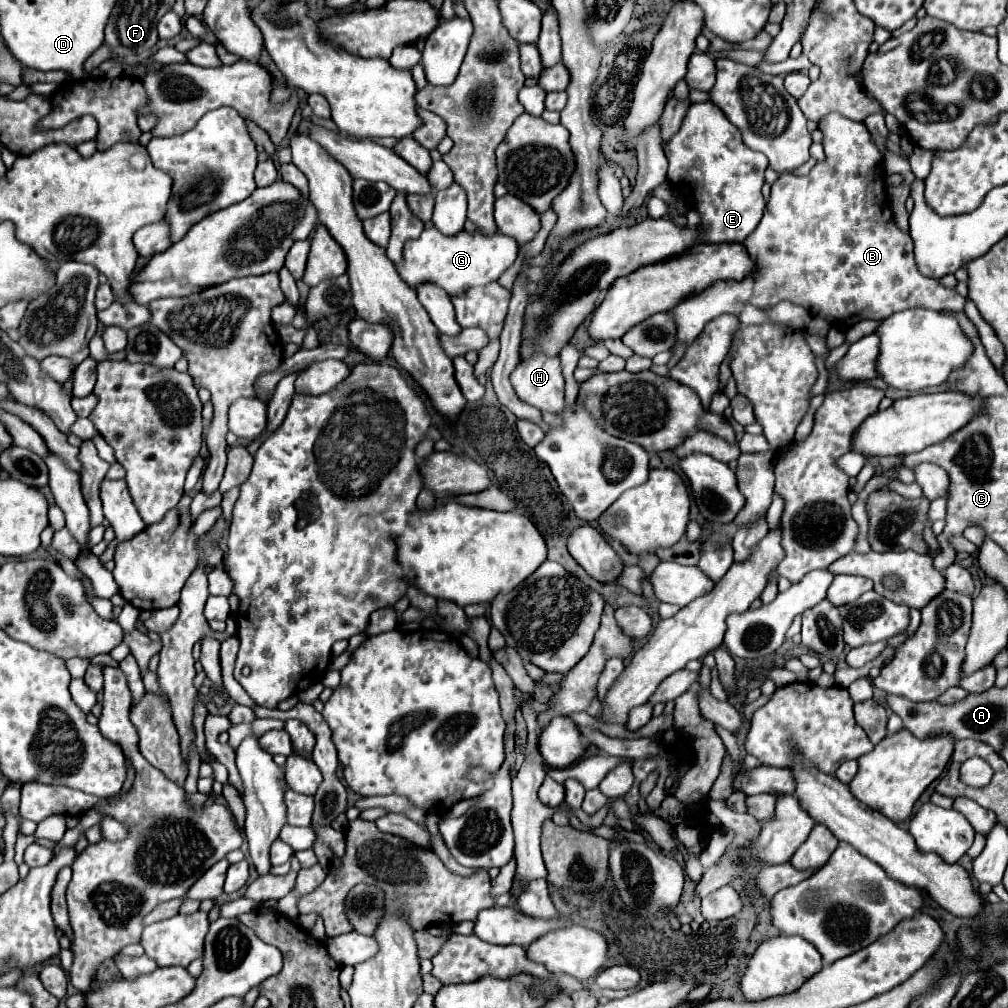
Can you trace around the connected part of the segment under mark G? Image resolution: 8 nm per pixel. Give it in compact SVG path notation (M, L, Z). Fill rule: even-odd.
M436 227L424 229L422 235L414 241L408 241L404 245L404 267L396 267L400 277L408 281L412 287L418 287L420 283L438 283L446 293L464 293L468 287L476 285L488 285L490 281L496 281L514 261L518 255L518 243L516 239L496 231L492 235L486 235L478 229L466 231L462 229L456 235L442 235Z

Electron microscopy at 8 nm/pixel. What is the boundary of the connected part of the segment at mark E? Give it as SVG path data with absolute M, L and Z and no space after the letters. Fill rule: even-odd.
M712 101L692 103L680 131L666 151L668 181L702 215L702 239L706 243L742 243L760 223L766 201L760 193L768 159L742 143L740 131Z

